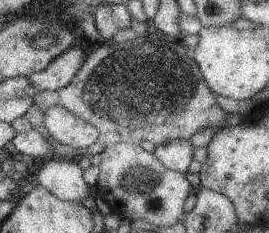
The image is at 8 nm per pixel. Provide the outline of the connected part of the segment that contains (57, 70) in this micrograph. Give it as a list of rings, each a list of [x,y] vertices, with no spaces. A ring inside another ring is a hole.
[[[78,46],[69,47],[56,55],[44,70],[31,72],[27,79],[38,89],[55,90],[64,88],[78,73],[86,58],[85,52]]]

